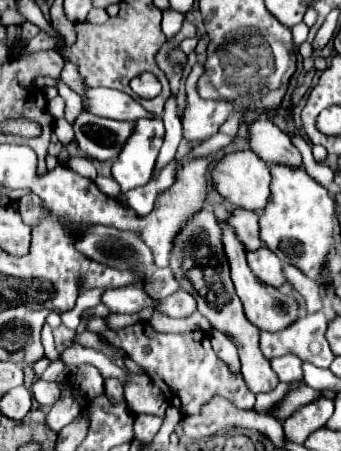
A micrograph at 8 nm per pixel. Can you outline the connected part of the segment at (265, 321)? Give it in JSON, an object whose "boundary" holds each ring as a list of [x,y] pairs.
{"boundary":[[[230,227],[224,229],[224,251],[226,251],[226,257],[228,257],[228,263],[230,263],[230,271],[232,271],[232,281],[236,285],[236,293],[244,305],[244,315],[248,317],[248,321],[252,325],[256,325],[260,331],[268,331],[268,333],[278,333],[286,327],[290,327],[296,319],[298,319],[298,309],[300,309],[300,303],[292,297],[288,297],[286,293],[274,289],[272,285],[260,281],[248,267],[246,263],[246,249],[242,249],[242,243],[236,239],[234,231],[230,231]]]}

